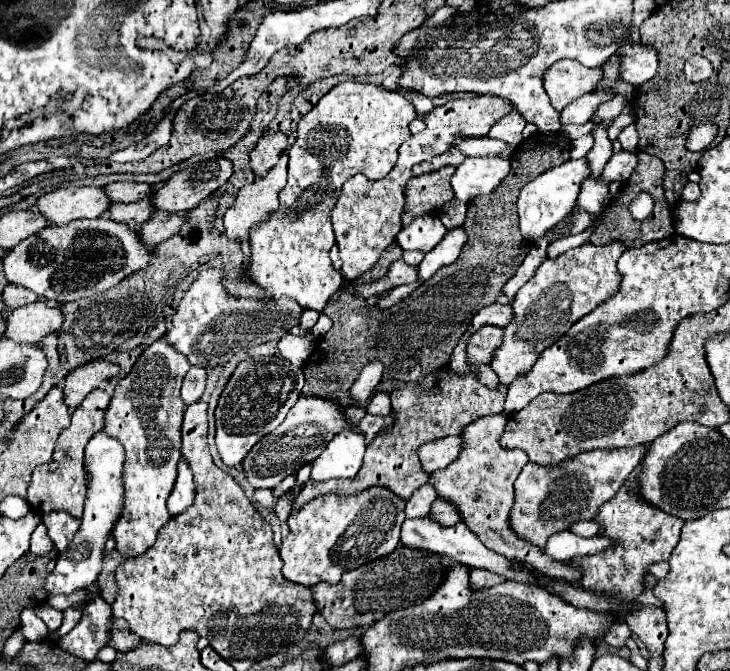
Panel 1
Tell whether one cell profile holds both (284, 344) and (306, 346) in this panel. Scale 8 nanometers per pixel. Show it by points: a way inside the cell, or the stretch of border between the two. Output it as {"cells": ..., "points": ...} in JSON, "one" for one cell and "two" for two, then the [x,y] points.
{"cells":"one","points":[[295,346]]}

